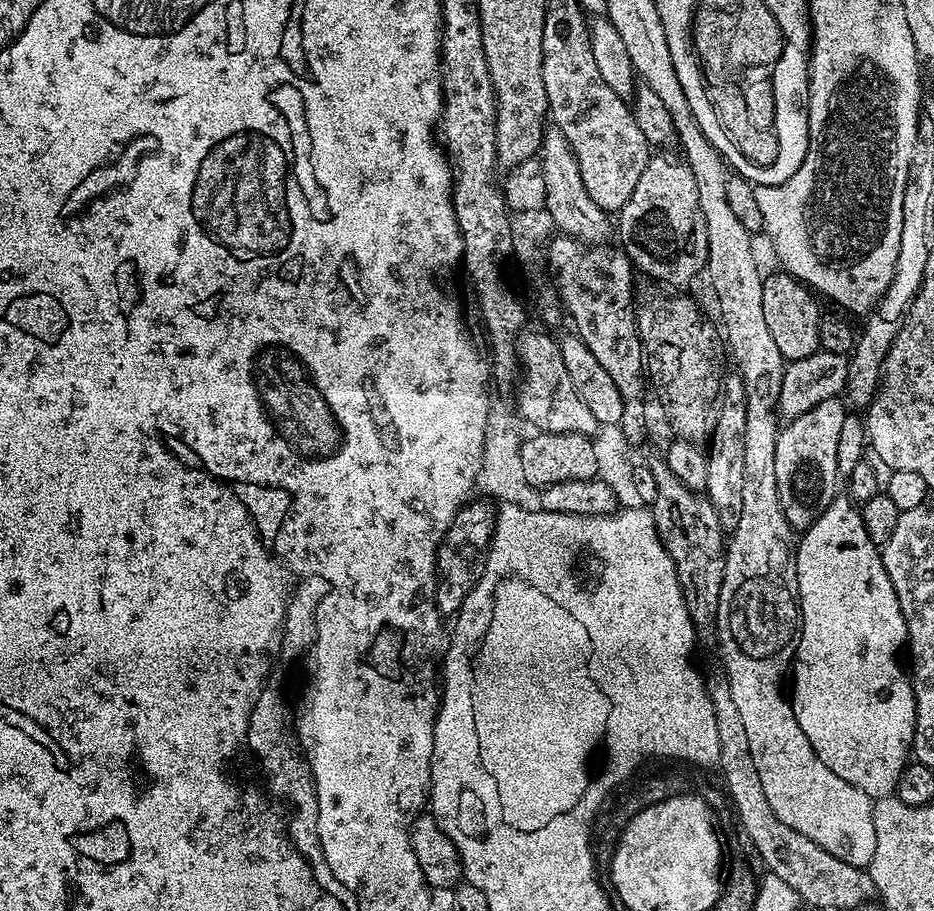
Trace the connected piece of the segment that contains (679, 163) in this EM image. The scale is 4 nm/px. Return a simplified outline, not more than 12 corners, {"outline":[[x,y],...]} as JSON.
{"outline":[[656,154],[618,213],[637,273],[684,290],[708,263],[683,159]]}

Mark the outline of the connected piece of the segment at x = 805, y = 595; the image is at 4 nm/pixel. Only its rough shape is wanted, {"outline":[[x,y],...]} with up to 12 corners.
{"outline":[[860,508],[799,537],[790,699],[814,754],[893,795],[908,627]]}

